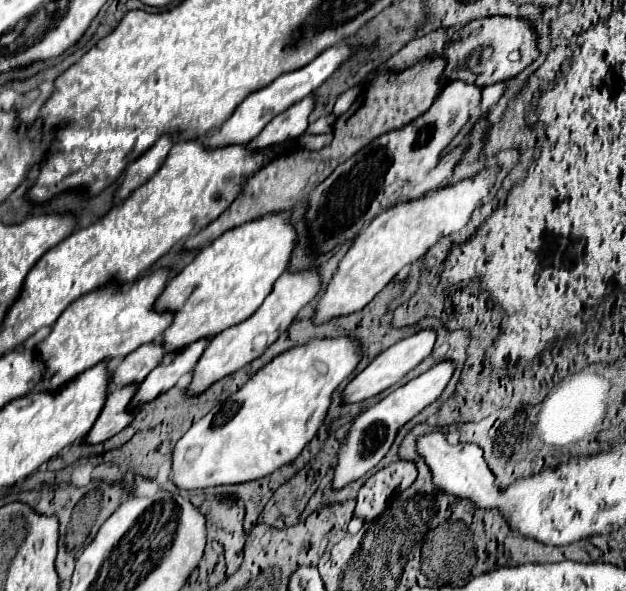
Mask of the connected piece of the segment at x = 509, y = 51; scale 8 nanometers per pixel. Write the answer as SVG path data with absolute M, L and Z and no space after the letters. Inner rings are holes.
M481 17L477 21L469 21L465 29L459 29L457 35L449 37L445 29L437 29L437 33L427 33L425 37L415 37L411 39L399 53L395 53L389 61L381 65L381 69L405 69L419 59L427 55L445 55L447 67L441 75L441 83L447 85L455 79L467 81L467 83L477 83L479 87L487 87L491 83L515 77L521 73L531 61L539 57L539 47L537 47L539 33L535 27L525 17Z

